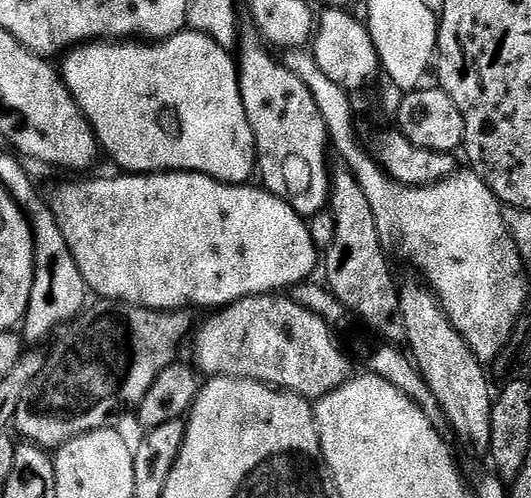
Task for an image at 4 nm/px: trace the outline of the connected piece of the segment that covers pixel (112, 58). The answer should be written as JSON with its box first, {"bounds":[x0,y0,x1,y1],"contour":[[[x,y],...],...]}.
{"bounds":[62,28,258,186],"contour":[[[191,28],[185,29],[179,34],[175,34],[173,38],[166,38],[163,40],[101,40],[99,42],[85,42],[83,46],[77,46],[65,53],[63,55],[62,61],[64,61],[64,66],[62,65],[62,77],[66,88],[74,96],[74,100],[78,104],[78,108],[86,116],[86,120],[92,126],[92,131],[96,133],[97,140],[100,141],[100,149],[105,155],[109,154],[118,165],[121,166],[121,171],[127,172],[129,174],[154,174],[157,172],[175,172],[177,170],[187,170],[189,174],[205,174],[210,176],[214,180],[219,182],[227,182],[230,186],[238,186],[249,181],[248,178],[257,173],[258,167],[256,164],[256,141],[254,140],[254,132],[250,128],[250,120],[246,120],[246,108],[242,104],[242,92],[240,91],[240,72],[238,69],[238,62],[235,57],[229,51],[223,50],[219,44],[209,34],[200,34],[197,30]]]}

